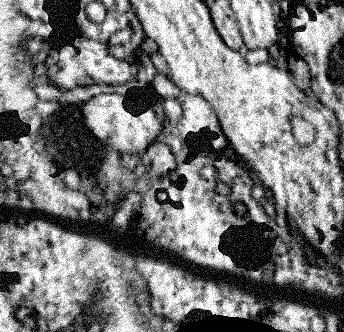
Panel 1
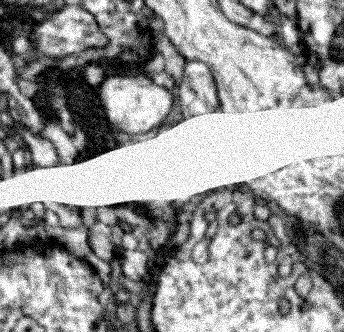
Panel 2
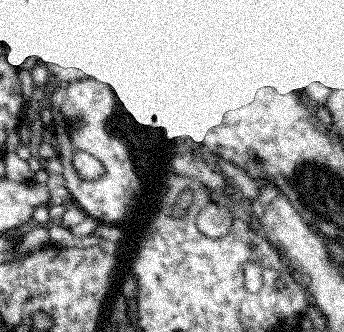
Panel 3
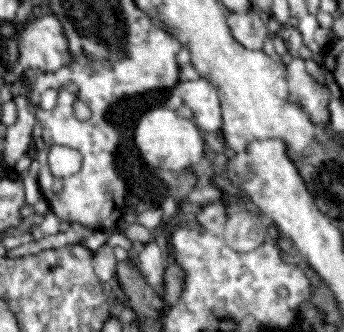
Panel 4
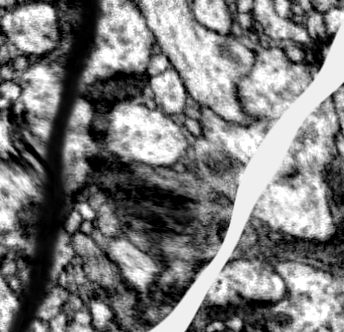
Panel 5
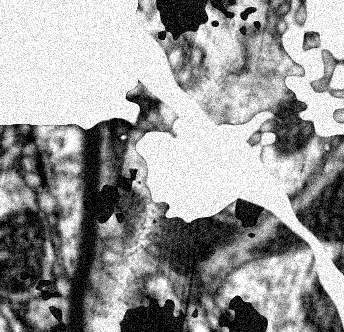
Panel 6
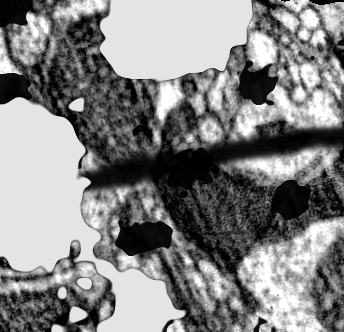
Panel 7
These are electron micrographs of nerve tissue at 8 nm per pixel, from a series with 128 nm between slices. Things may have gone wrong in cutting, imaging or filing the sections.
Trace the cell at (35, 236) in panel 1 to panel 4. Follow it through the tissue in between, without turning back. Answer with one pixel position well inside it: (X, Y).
(54, 295)

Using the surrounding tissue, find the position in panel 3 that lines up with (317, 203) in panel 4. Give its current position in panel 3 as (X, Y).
(291, 195)

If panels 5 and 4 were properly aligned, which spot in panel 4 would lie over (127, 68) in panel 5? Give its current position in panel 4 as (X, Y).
(163, 80)

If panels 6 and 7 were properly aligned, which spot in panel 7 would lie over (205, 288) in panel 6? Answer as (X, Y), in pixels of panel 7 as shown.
(230, 267)

